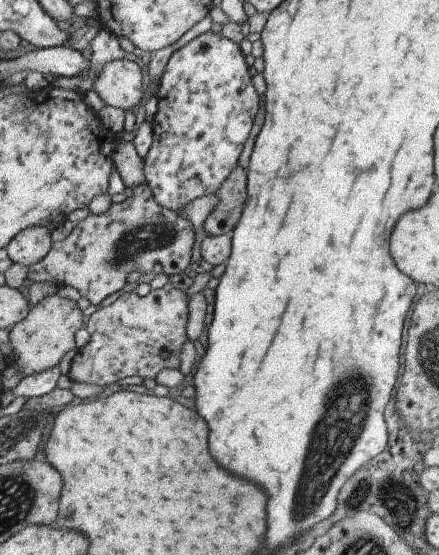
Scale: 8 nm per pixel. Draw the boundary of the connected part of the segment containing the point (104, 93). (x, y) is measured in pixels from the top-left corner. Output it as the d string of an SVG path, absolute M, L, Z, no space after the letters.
M131 57L114 59L100 68L93 78L91 89L105 105L122 109L132 108L142 96L141 69Z

